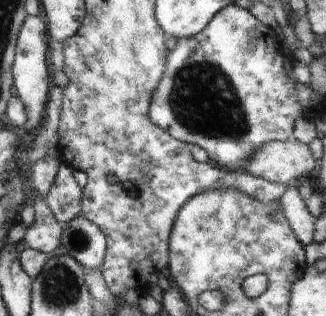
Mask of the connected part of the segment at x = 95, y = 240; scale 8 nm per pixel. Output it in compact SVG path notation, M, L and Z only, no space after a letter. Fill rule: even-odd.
M84 216L74 217L64 225L61 244L84 269L101 269L107 248L106 237L100 228Z

